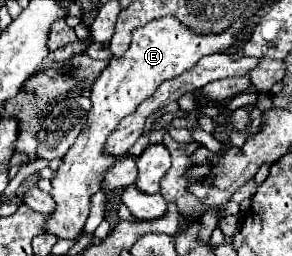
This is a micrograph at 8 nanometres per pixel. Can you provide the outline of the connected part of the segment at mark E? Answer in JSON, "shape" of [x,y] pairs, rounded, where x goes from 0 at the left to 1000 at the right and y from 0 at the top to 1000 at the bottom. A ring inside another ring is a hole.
{"shape":[[[562,63],[562,70],[521,78],[500,102],[479,102],[459,125],[452,172],[432,219],[404,234],[384,227],[308,352],[315,422],[295,461],[295,484],[274,508],[260,555],[240,570],[240,586],[212,617],[219,633],[192,664],[192,688],[178,703],[171,766],[192,781],[192,828],[171,844],[158,875],[158,906],[192,914],[205,930],[260,930],[281,914],[281,891],[295,875],[301,820],[308,820],[308,766],[342,742],[356,680],[404,625],[397,609],[356,594],[356,563],[370,531],[404,500],[411,469],[466,438],[473,406],[514,383],[562,313],[603,305],[623,281],[651,273],[705,211],[774,203],[808,164],[808,125],[822,125],[829,102],[836,102],[836,78],[822,78],[801,109],[788,109],[788,125],[760,125],[733,141],[678,141],[651,125],[630,94],[616,94],[603,70]]]}

